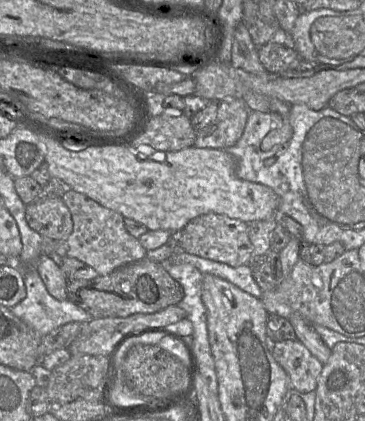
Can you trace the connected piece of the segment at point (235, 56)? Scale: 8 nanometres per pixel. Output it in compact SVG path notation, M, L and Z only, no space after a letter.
M240 22L234 31L230 65L254 75L269 73L261 64L258 47L243 22Z

